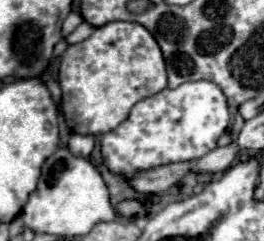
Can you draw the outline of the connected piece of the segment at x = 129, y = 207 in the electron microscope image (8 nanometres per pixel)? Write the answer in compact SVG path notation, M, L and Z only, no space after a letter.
M125 200L125 202L121 202L121 204L117 206L117 212L119 212L121 218L131 218L131 216L143 216L147 210L145 210L145 206L143 206L141 202L137 202L137 200Z

